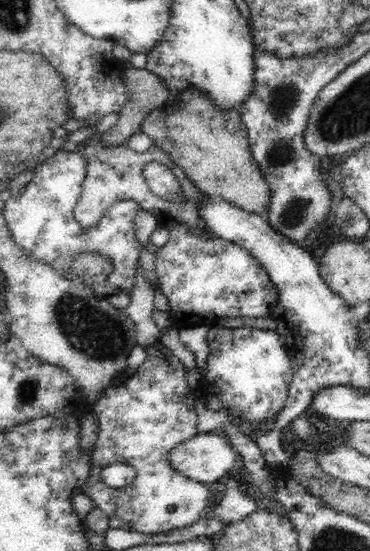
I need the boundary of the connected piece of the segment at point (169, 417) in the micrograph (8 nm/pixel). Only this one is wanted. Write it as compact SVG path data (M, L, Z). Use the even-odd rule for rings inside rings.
M155 341L145 347L147 357L137 369L126 371L120 378L114 380L103 393L99 393L97 401L91 403L95 420L99 422L99 436L94 444L91 455L91 472L85 481L84 495L88 496L98 509L109 517L109 527L136 531L145 535L171 533L201 519L207 507L209 488L207 484L193 481L189 477L171 468L171 449L179 443L188 441L199 435L197 430L197 412L195 402L200 398L199 391L193 390L185 380L186 369L181 360L165 347L160 341ZM121 463L135 469L134 480L121 489L114 489L101 481L103 469Z

